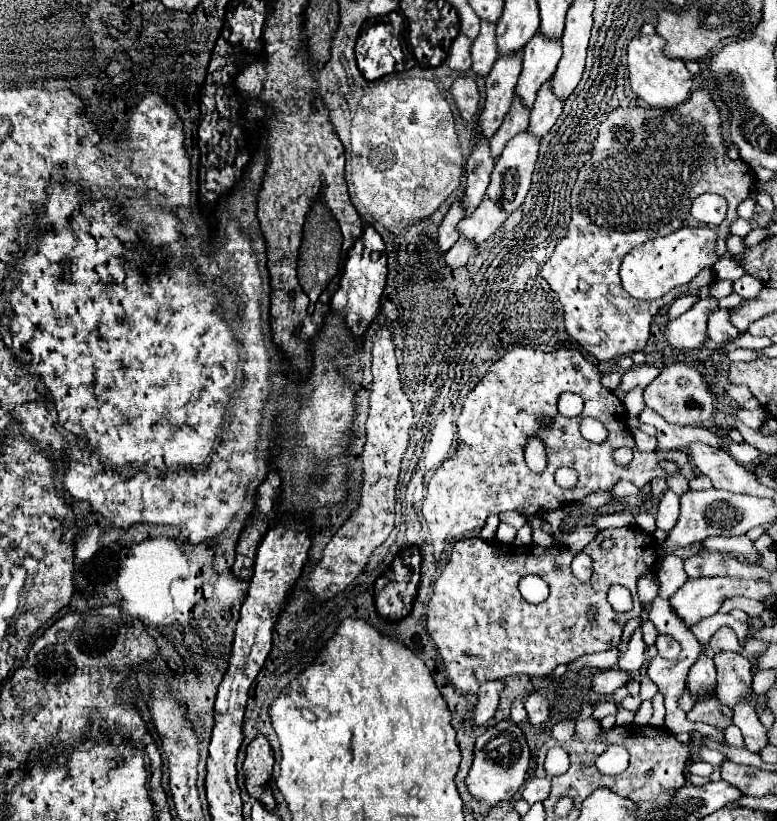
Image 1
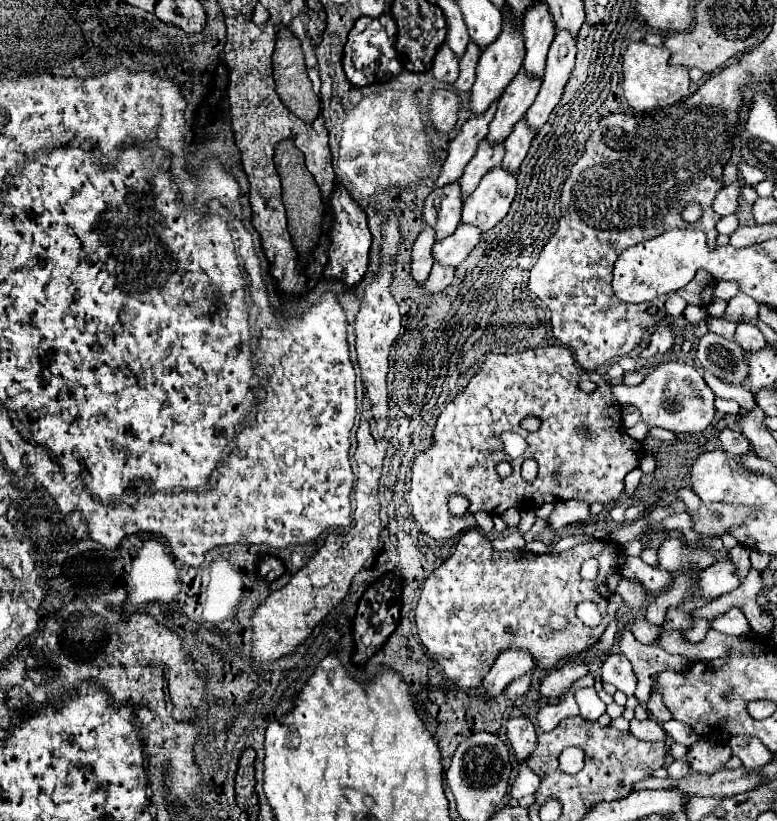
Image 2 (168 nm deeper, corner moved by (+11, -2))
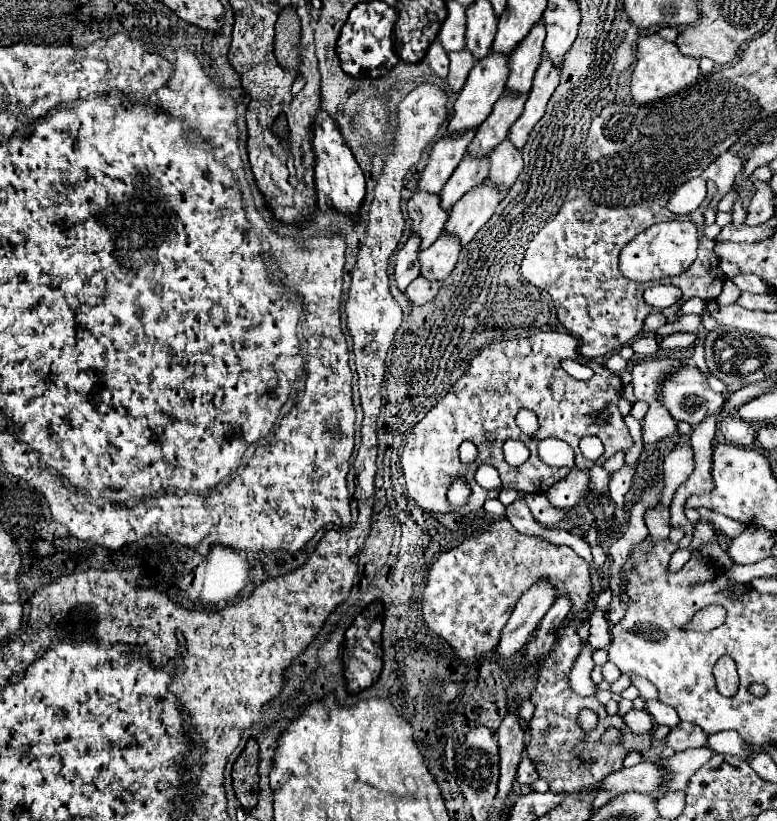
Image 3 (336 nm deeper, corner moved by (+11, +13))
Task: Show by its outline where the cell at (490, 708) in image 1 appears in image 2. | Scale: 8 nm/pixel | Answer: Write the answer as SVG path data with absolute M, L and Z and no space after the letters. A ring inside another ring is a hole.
M509 648L499 654L489 674L483 678L483 688L489 696L499 696L507 684L521 678L527 670L533 668L533 656L529 650Z

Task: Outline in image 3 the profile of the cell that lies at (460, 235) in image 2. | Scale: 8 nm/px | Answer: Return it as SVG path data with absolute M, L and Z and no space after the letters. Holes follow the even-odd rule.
M441 235L429 249L419 253L421 261L421 275L427 279L443 281L455 267L463 245L457 245L457 237Z

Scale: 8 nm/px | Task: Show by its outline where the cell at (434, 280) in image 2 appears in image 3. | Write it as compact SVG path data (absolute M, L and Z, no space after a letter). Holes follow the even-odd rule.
M417 277L409 287L407 287L407 297L411 297L413 303L427 303L431 301L437 291L439 291L441 283L439 281L429 281L427 277Z

